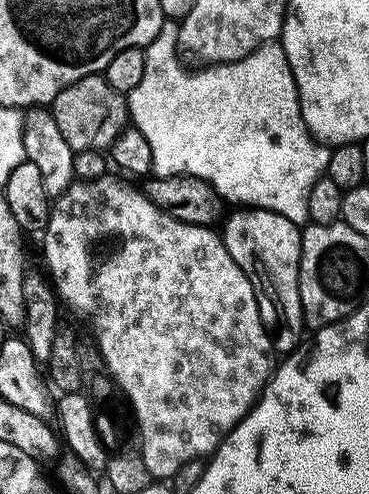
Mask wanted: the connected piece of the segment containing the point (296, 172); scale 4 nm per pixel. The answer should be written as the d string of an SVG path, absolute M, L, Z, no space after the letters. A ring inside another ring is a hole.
M166 20L162 28L159 29L158 36L144 48L146 65L141 83L126 96L131 123L135 126L135 129L142 132L142 136L146 136L146 141L150 143L152 168L155 177L163 180L166 176L188 174L191 178L201 178L202 181L208 182L215 188L221 199L228 201L229 198L230 201L236 202L232 204L243 204L248 208L278 212L278 216L286 216L286 220L290 220L298 227L303 227L308 222L306 200L310 196L310 188L327 171L332 152L325 143L318 142L312 137L307 124L302 120L302 108L300 107L300 97L296 91L296 81L292 75L290 64L286 60L283 45L276 42L265 42L253 54L247 54L245 58L239 58L237 62L210 64L202 67L204 69L192 73L184 68L178 58L178 52L180 53L179 23L174 20Z

